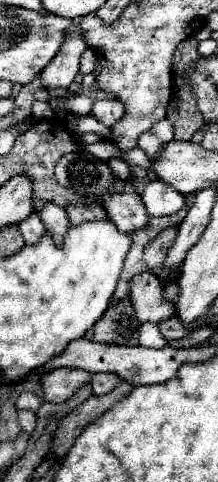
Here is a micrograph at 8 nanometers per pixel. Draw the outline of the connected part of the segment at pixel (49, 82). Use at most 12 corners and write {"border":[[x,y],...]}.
{"border":[[80,28],[40,72],[44,88],[68,88],[86,50]]}

